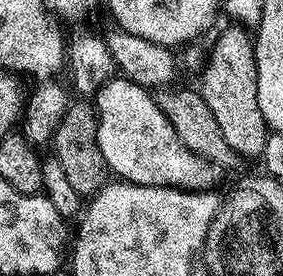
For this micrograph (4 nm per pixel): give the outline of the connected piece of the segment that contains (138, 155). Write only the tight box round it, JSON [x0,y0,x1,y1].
[96,79,219,191]

